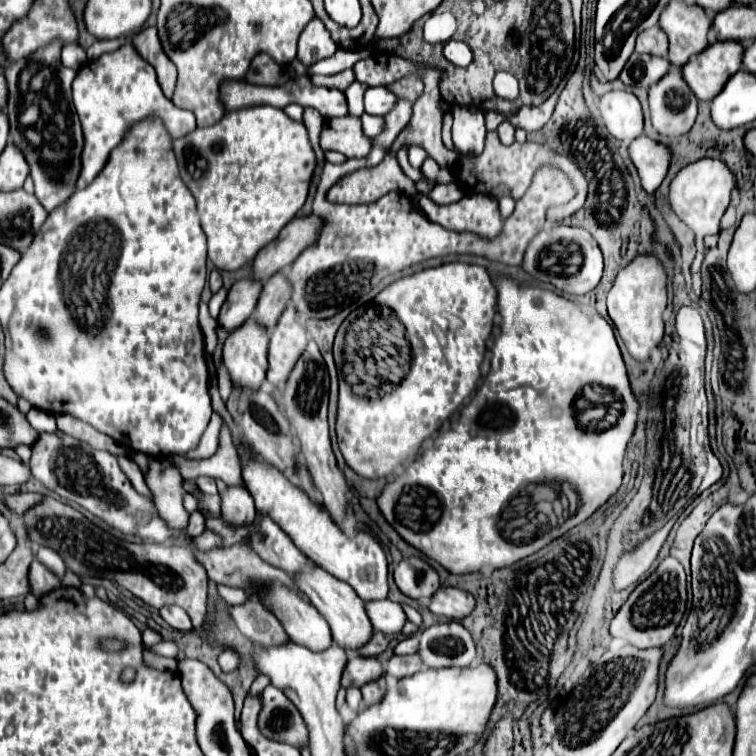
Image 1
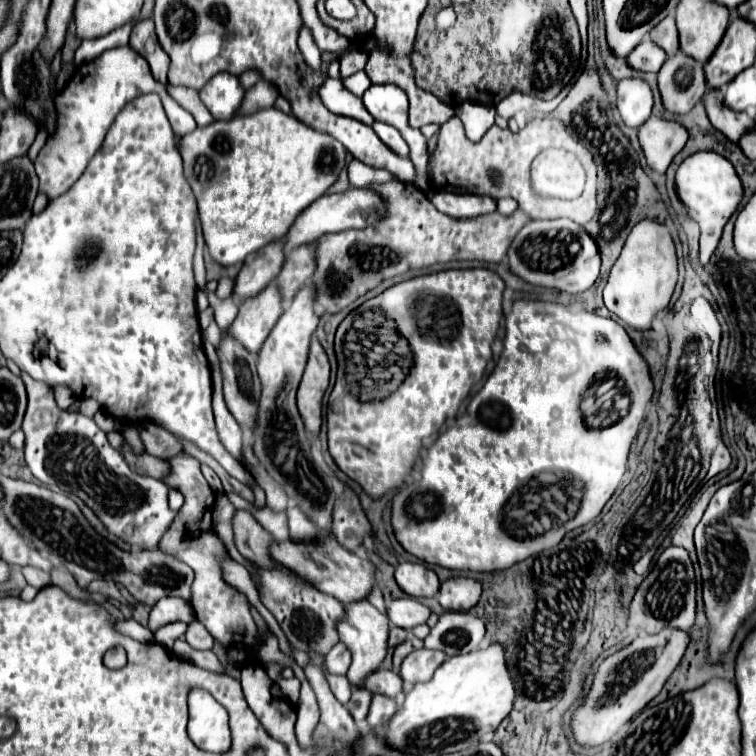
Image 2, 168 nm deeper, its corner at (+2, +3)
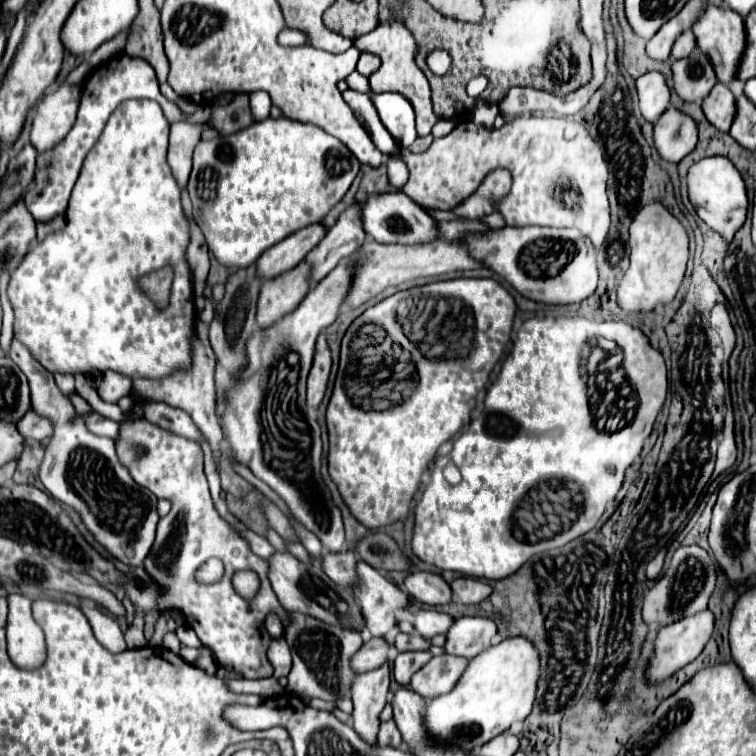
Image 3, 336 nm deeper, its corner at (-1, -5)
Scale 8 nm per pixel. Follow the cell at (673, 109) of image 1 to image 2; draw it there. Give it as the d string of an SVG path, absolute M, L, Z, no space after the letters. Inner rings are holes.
M677 52L659 70L659 92L669 112L687 114L705 94L705 74L699 60Z

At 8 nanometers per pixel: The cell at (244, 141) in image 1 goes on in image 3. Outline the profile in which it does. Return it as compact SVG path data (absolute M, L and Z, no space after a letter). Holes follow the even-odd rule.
M280 116L276 120L266 118L254 122L228 136L220 134L214 140L200 140L194 150L188 192L198 226L216 260L228 268L248 268L272 244L278 244L300 228L318 224L330 208L342 200L358 170L360 162L338 138L318 126Z

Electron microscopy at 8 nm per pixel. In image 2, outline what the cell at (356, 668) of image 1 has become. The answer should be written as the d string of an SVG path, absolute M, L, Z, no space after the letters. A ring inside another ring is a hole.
M377 670L375 674L369 676L369 680L365 682L365 686L375 694L385 694L393 700L401 700L403 694L405 694L405 686L403 686L403 680L399 674L395 674L393 670Z

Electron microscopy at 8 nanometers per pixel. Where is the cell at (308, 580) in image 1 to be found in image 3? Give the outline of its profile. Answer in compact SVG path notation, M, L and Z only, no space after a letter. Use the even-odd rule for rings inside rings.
M382 664L376 670L356 674L352 680L352 702L354 702L354 730L366 738L368 742L376 744L376 728L380 726L378 714L386 706L390 684L390 668Z

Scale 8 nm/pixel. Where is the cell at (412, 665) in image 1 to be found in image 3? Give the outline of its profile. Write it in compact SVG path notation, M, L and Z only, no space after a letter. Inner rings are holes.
M432 656L428 664L424 664L410 680L408 688L418 692L424 698L444 694L452 690L452 684L460 678L460 672L464 672L468 660L460 660L458 656Z

